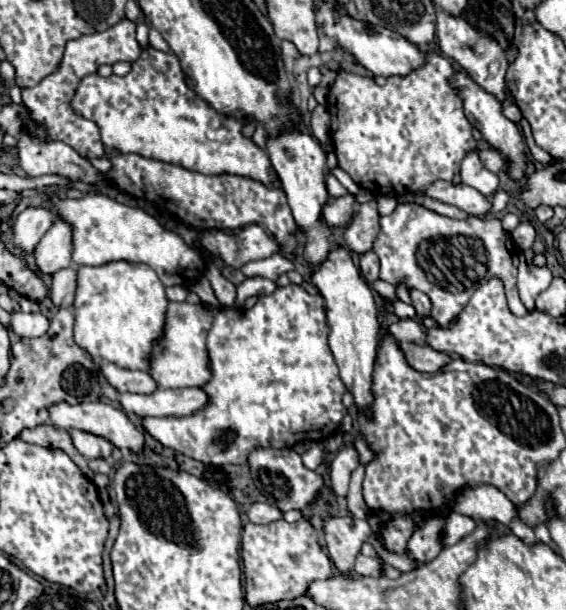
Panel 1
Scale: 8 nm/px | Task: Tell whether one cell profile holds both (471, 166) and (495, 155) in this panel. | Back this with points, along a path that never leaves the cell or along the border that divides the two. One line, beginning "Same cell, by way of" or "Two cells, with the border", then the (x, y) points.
Two cells, with the border (480, 148), (481, 162), (483, 162), (485, 168), (487, 168), (487, 170), (490, 170), (491, 172), (494, 172), (495, 174), (498, 174)

